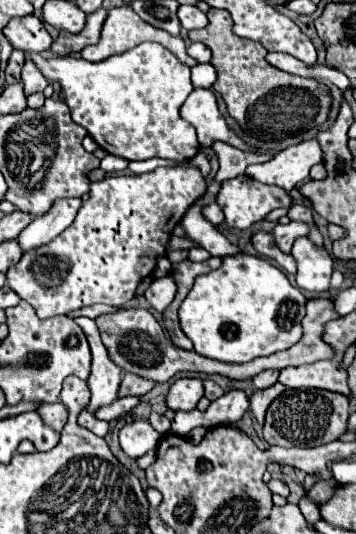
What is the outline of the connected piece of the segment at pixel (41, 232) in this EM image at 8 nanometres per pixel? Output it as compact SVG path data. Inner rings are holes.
M64 198L56 202L56 206L52 206L48 214L34 218L16 238L22 252L32 250L36 246L46 246L48 242L52 242L60 232L64 232L72 224L80 204L82 204L80 198Z

